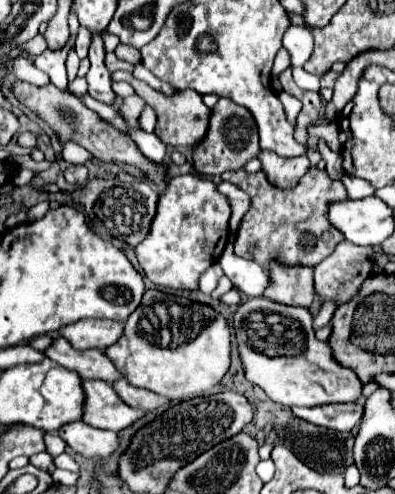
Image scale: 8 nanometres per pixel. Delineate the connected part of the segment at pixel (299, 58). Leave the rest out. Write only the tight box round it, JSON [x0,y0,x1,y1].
[285,25,313,65]

